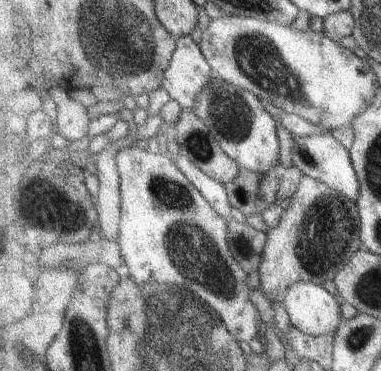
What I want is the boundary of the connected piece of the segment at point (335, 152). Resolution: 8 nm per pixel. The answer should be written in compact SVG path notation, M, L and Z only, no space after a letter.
M332 133L329 135L309 135L309 137L295 137L292 147L293 162L300 169L303 169L305 176L312 176L314 179L327 183L339 193L347 195L353 201L359 201L362 192L362 182L359 180L358 171L351 157L351 151L341 141L337 141Z

